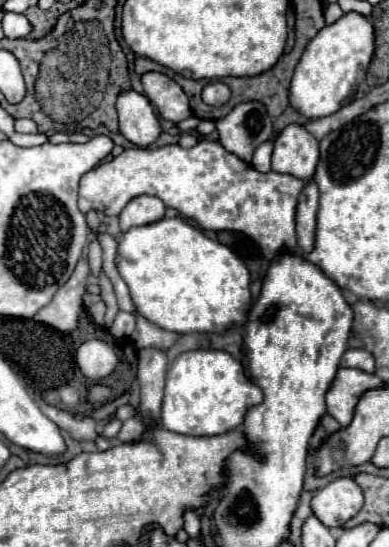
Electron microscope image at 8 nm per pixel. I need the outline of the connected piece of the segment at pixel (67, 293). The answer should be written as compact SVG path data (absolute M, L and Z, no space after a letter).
M79 259L71 279L55 293L53 301L35 315L35 321L43 321L63 333L73 331L77 327L79 311L83 307L87 277L89 277L89 263L87 259Z

